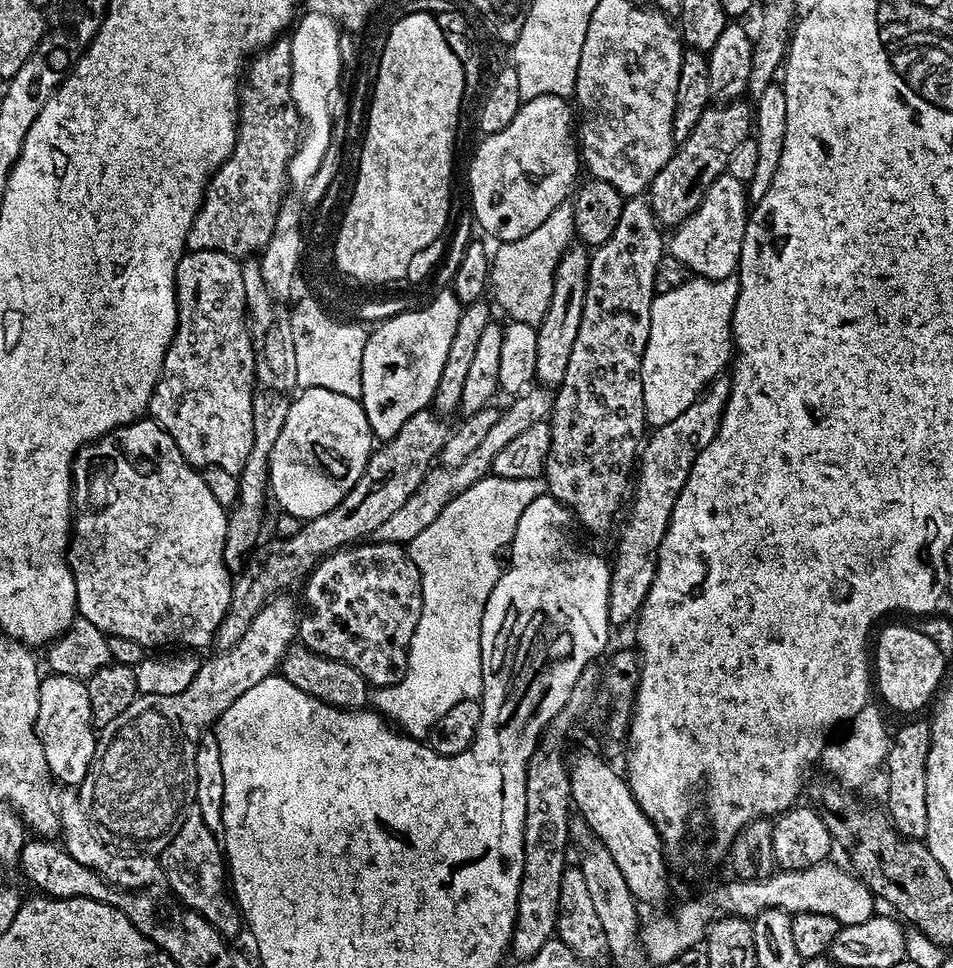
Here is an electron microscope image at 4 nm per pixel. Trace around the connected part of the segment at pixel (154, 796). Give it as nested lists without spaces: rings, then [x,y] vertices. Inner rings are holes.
[[[277,594],[262,610],[258,610],[254,622],[250,622],[246,634],[242,634],[242,638],[238,638],[234,646],[217,651],[217,656],[201,663],[198,674],[194,674],[186,690],[169,696],[137,695],[136,700],[130,702],[130,706],[126,706],[126,710],[122,710],[122,714],[118,714],[118,718],[112,721],[110,728],[113,732],[105,740],[103,737],[102,746],[97,747],[96,757],[86,770],[86,778],[78,785],[79,798],[97,829],[103,830],[109,837],[121,836],[124,840],[163,841],[173,825],[181,819],[193,795],[195,750],[201,733],[215,725],[220,715],[238,698],[242,698],[242,694],[246,694],[250,686],[258,686],[258,682],[279,669],[281,660],[297,636],[297,601],[295,604],[288,594]]]

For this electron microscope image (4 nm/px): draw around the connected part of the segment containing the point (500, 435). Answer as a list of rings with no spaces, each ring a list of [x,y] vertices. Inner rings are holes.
[[[532,386],[519,393],[513,399],[516,401],[508,409],[500,412],[498,422],[494,422],[494,427],[482,437],[482,442],[478,442],[478,446],[466,458],[466,462],[462,462],[462,466],[457,468],[433,467],[426,473],[424,481],[418,486],[416,493],[408,499],[406,506],[402,506],[402,510],[394,510],[394,514],[390,514],[390,518],[386,518],[386,522],[382,522],[382,526],[378,526],[378,530],[372,532],[371,539],[378,544],[407,546],[411,540],[418,538],[418,534],[422,534],[422,530],[426,530],[426,526],[430,526],[430,522],[434,522],[434,518],[442,514],[444,507],[459,492],[474,486],[474,482],[489,475],[494,458],[498,458],[498,453],[512,439],[518,438],[518,434],[522,434],[523,431],[530,430],[534,422],[542,422],[551,417],[553,399],[553,393],[543,386]]]

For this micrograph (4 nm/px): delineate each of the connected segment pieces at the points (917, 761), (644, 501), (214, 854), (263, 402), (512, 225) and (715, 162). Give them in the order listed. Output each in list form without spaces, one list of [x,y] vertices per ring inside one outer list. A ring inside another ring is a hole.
[[[927,721],[912,722],[893,735],[885,760],[888,790],[884,802],[892,827],[908,839],[925,839],[929,822],[926,809],[926,755],[929,753],[931,727]]]
[[[727,375],[717,376],[708,385],[701,399],[682,410],[678,418],[659,425],[653,431],[656,433],[653,436],[651,433],[643,441],[638,456],[638,471],[634,476],[636,498],[632,502],[632,514],[616,546],[616,557],[611,557],[610,560],[612,577],[608,595],[609,625],[631,625],[639,617],[640,607],[646,602],[646,594],[650,594],[650,586],[654,582],[658,550],[670,526],[674,502],[678,502],[678,494],[682,494],[682,486],[686,486],[686,478],[690,478],[690,470],[698,454],[702,454],[702,450],[706,450],[706,446],[710,446],[718,434],[731,385],[731,379]]]
[[[189,807],[183,813],[164,846],[164,853],[159,853],[158,859],[163,879],[168,879],[168,884],[176,895],[173,897],[185,908],[192,908],[202,918],[206,918],[206,922],[213,924],[221,936],[233,938],[232,936],[238,935],[242,913],[226,887],[226,857],[222,844],[217,833],[212,832],[203,822],[197,807]]]
[[[245,259],[240,269],[242,270],[242,286],[246,286],[248,333],[252,336],[252,345],[256,355],[256,382],[252,386],[254,446],[246,458],[244,468],[238,474],[240,493],[234,507],[228,512],[228,525],[226,526],[224,561],[229,572],[233,574],[243,569],[250,553],[261,539],[259,536],[260,523],[264,520],[264,498],[268,498],[270,494],[268,482],[270,454],[274,450],[274,442],[278,442],[278,434],[282,434],[286,414],[298,392],[297,355],[294,354],[289,309],[281,301],[275,300],[270,290],[266,290],[259,259]]]
[[[550,94],[525,100],[506,130],[484,136],[481,141],[468,168],[472,212],[490,235],[497,236],[497,241],[526,238],[577,187],[576,175],[582,172],[582,157],[574,131],[573,105],[565,97]]]
[[[743,99],[733,100],[731,104],[709,106],[690,132],[690,136],[678,144],[672,157],[658,170],[647,190],[652,203],[656,221],[661,226],[681,224],[686,217],[694,214],[714,178],[728,171],[730,154],[750,138],[754,128],[754,108],[751,103],[744,104]]]

